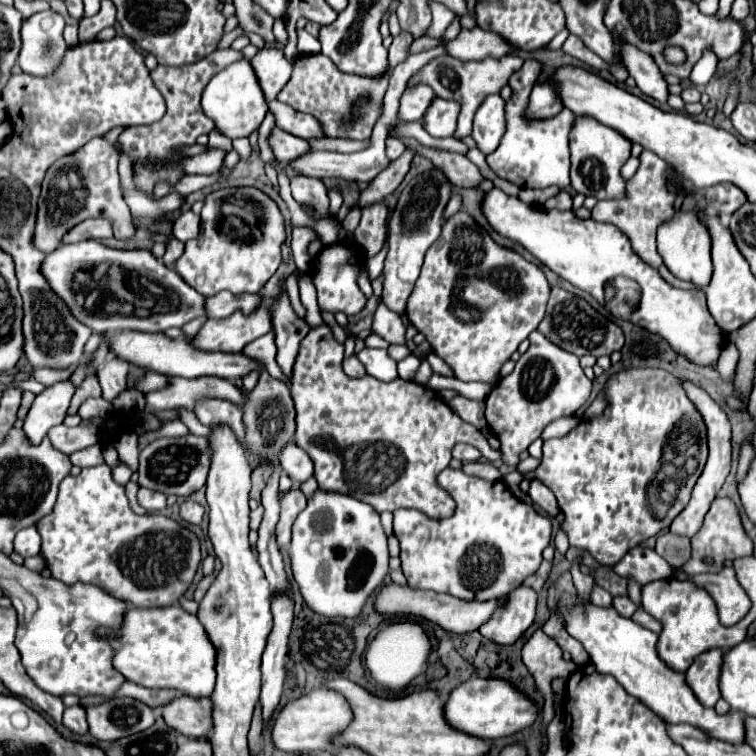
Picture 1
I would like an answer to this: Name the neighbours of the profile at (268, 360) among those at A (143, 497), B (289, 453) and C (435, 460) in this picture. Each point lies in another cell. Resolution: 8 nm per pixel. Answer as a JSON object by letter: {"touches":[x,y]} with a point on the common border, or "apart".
{"A":"apart","B":"apart","C":{"touches":[276,360]}}

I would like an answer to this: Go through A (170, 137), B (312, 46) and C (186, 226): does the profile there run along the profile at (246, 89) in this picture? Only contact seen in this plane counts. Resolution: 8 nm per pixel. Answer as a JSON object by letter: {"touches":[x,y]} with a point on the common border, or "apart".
{"A":{"touches":[204,88]},"B":"apart","C":"apart"}

